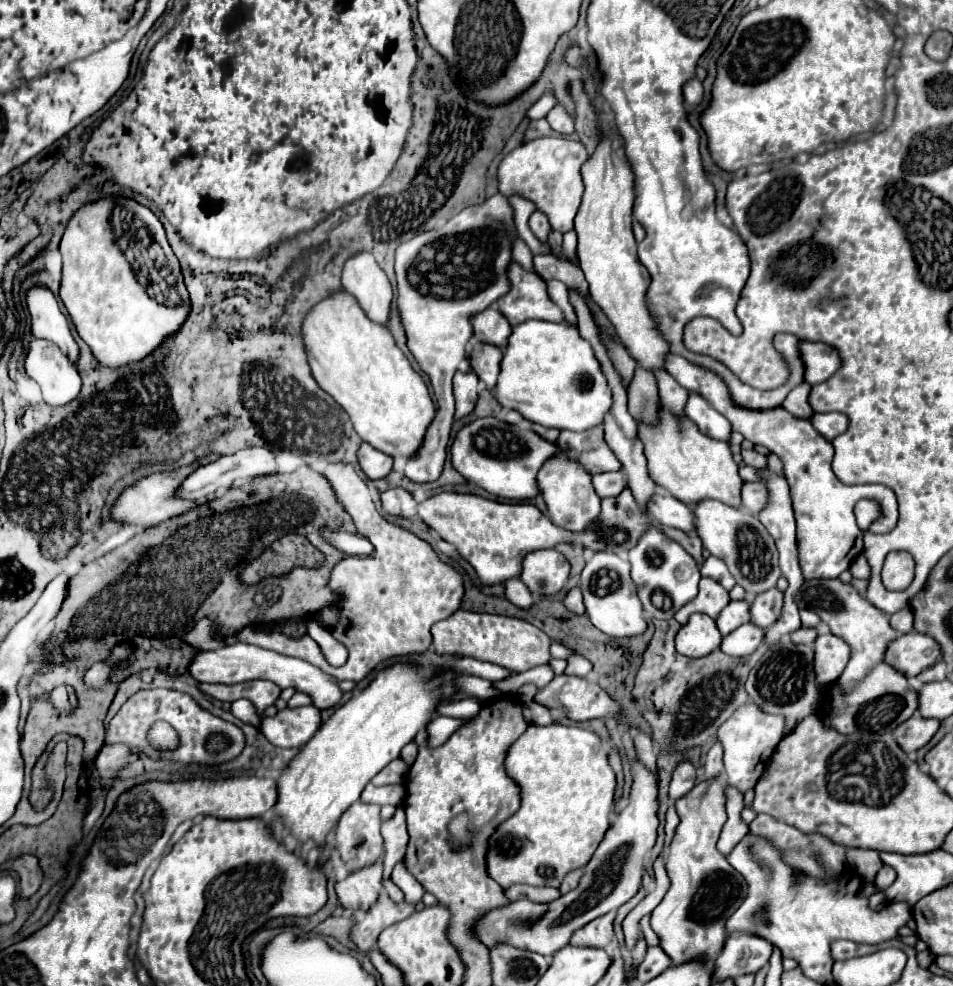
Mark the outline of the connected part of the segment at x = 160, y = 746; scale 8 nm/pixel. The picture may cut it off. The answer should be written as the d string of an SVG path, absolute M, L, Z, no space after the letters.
M156 721L148 733L148 743L158 753L164 753L164 751L176 751L180 745L180 739L178 739L178 733L168 723Z

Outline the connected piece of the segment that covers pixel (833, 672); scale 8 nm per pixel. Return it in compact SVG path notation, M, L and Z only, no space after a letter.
M822 633L814 641L814 651L816 681L820 687L828 687L842 675L850 659L850 647L840 637L832 633Z

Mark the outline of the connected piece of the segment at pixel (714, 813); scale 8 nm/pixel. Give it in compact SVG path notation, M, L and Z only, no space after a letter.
M706 779L676 803L680 823L668 847L666 871L670 877L670 889L662 903L652 911L652 929L660 937L660 947L672 957L674 965L696 957L696 953L708 953L718 957L726 941L726 921L744 901L748 885L736 869L718 853L716 841L726 821L726 779Z

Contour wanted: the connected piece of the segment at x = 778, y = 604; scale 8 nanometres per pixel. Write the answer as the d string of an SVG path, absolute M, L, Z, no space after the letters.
M774 587L768 589L760 595L756 595L756 599L750 605L750 615L752 615L752 623L760 629L770 627L778 617L780 617L780 609L782 609L782 593Z

